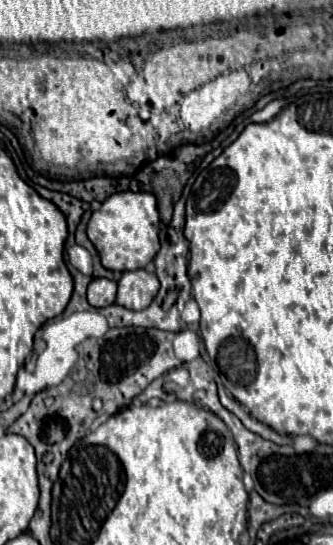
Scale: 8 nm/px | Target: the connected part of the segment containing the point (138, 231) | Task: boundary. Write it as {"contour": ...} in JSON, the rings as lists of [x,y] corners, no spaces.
{"contour":[[[123,191],[107,197],[99,211],[91,215],[87,225],[87,237],[95,245],[101,263],[111,271],[135,271],[143,269],[153,261],[161,243],[159,243],[159,211],[157,201],[151,193],[133,193]]]}

